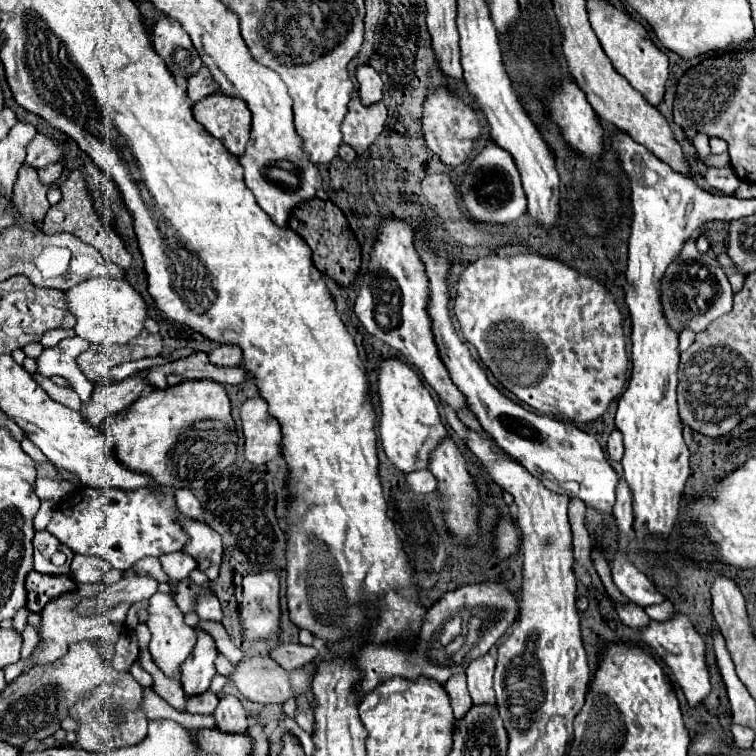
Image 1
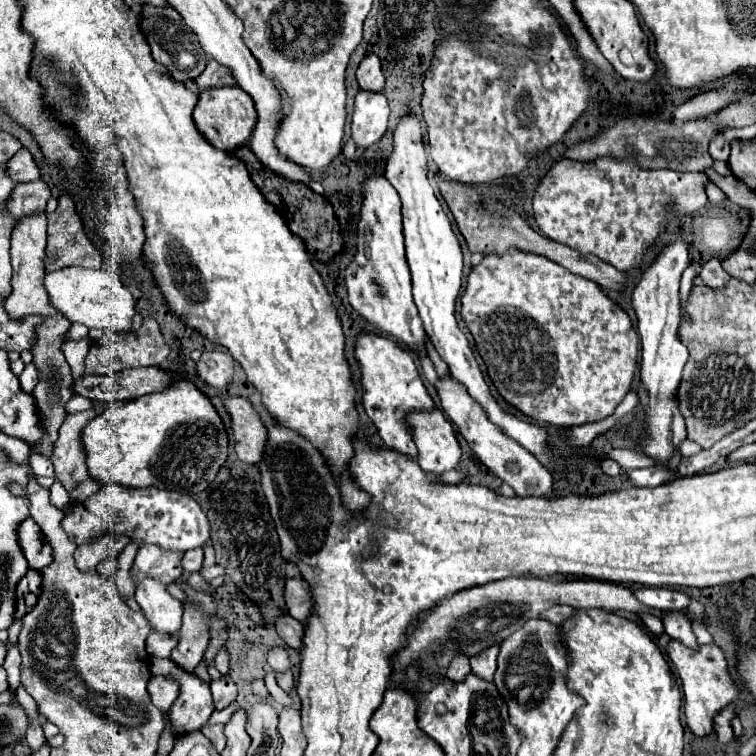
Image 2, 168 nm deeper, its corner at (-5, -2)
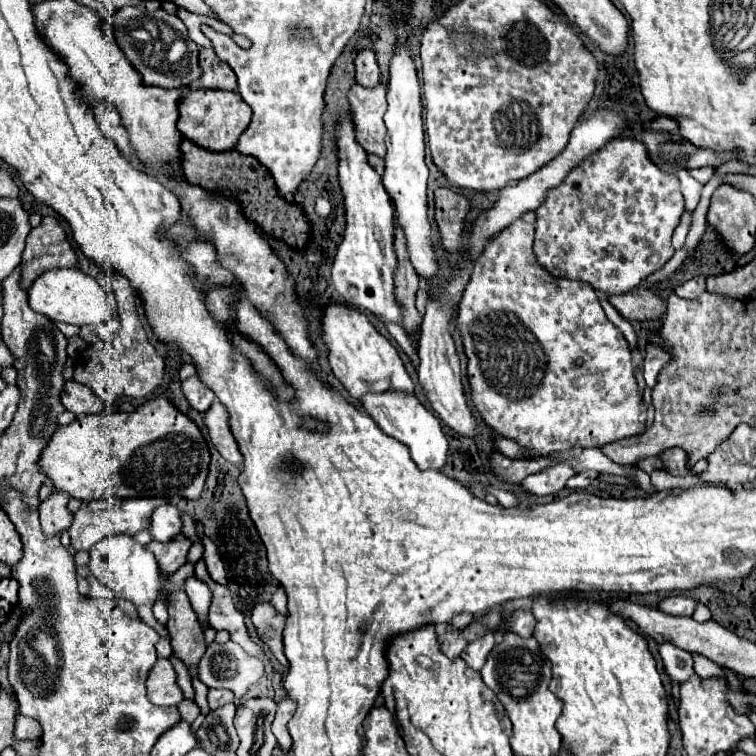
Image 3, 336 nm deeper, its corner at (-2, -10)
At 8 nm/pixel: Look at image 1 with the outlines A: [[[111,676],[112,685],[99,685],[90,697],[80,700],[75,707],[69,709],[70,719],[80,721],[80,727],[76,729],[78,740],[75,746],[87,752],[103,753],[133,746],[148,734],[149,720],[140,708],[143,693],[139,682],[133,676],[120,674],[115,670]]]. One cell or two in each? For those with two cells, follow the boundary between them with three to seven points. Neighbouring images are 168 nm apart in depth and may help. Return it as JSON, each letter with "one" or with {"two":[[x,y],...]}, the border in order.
{"A":"one"}

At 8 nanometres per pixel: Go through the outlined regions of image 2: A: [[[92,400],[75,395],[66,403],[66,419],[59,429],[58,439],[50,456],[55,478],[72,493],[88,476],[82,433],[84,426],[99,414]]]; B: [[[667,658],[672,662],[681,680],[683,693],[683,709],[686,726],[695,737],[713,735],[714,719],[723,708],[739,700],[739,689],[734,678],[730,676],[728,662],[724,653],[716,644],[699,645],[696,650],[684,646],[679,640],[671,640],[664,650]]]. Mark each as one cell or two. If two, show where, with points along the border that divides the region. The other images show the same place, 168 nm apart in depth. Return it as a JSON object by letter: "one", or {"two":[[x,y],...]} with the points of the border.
{"A":{"two":[[95,407],[81,411],[67,414]]},"B":"one"}

